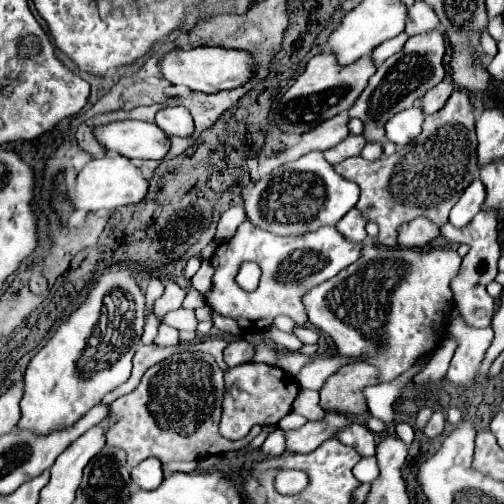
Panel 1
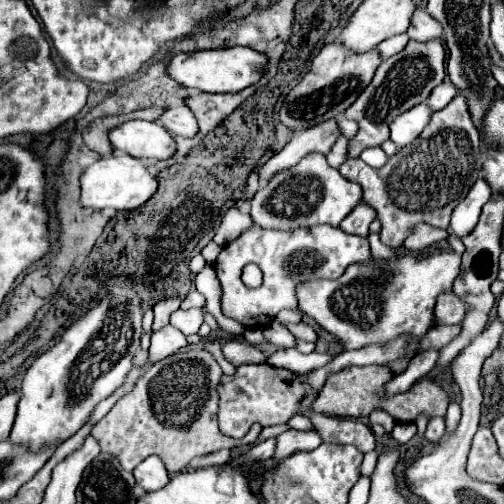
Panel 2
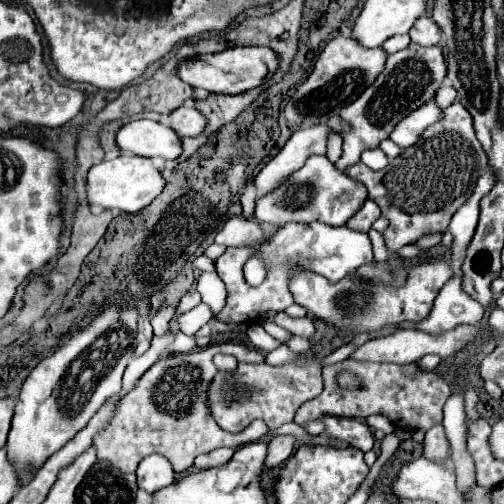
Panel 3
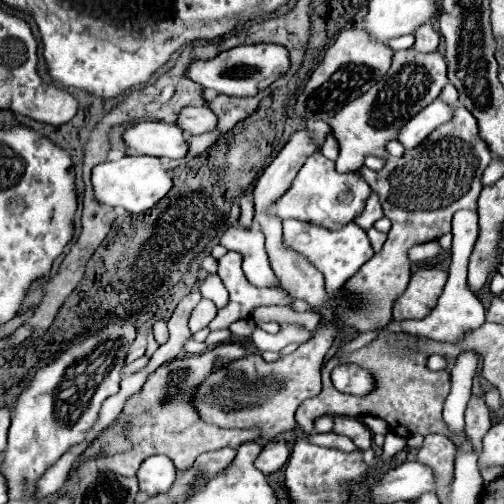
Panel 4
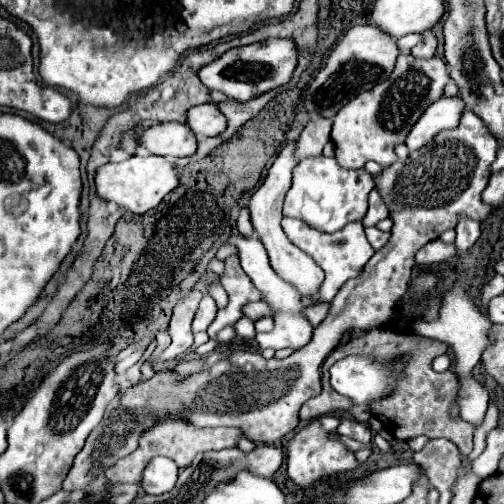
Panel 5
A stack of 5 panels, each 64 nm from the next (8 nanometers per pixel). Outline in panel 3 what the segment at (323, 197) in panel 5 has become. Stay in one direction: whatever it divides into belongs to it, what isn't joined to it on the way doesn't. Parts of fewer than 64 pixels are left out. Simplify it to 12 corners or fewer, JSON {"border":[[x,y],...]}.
{"border":[[310,156],[256,200],[262,224],[344,226],[368,190]]}

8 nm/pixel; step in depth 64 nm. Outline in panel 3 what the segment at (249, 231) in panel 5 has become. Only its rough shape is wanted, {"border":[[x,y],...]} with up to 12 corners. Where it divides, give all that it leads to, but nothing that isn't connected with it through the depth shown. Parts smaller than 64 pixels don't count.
{"border":[[249,180],[240,192],[244,218],[254,218],[257,190]]}

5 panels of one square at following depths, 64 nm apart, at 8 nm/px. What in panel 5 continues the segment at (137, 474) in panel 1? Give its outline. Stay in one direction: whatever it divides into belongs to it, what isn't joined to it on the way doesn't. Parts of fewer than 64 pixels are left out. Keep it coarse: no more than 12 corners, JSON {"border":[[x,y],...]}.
{"border":[[154,458],[144,470],[146,494],[164,494],[178,480],[178,466]]}

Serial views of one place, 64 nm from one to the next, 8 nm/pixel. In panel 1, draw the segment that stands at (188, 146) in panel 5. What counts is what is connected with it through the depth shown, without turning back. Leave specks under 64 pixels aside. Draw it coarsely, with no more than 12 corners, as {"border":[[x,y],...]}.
{"border":[[150,122],[94,128],[106,150],[126,158],[162,160],[168,134]]}

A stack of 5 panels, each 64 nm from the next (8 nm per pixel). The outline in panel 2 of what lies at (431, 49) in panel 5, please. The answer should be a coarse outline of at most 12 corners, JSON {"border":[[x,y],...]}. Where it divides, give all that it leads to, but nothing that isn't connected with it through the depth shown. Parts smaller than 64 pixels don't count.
{"border":[[424,6],[414,12],[410,40],[442,38],[442,24]]}

